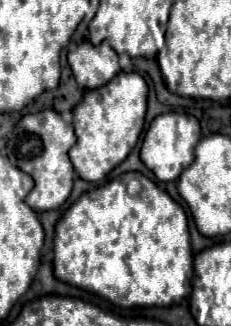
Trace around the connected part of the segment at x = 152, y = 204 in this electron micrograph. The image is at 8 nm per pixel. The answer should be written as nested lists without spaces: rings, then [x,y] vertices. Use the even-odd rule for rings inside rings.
[[[125,172],[105,186],[81,194],[81,198],[73,202],[57,222],[53,250],[53,266],[59,280],[95,292],[123,308],[171,306],[191,294],[193,254],[187,214],[179,202],[175,202],[165,190],[159,190],[157,184],[141,172]],[[131,184],[135,184],[137,190],[131,190]]]

